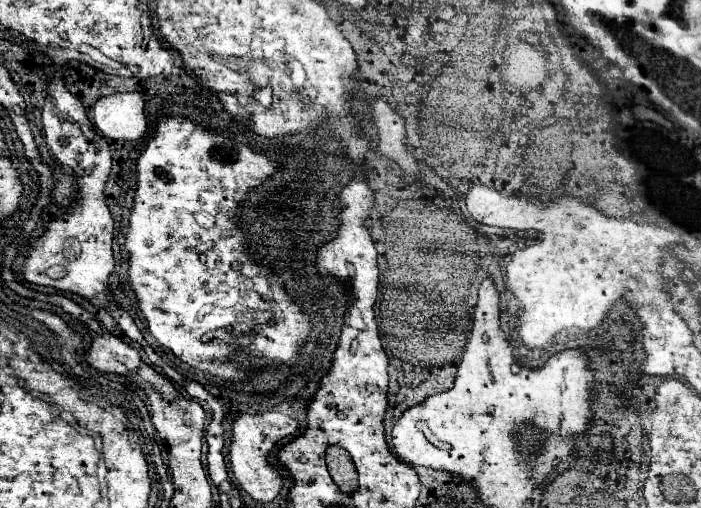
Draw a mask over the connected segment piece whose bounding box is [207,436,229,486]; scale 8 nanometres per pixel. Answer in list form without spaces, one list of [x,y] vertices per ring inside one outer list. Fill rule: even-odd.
[[[212,436],[207,437],[207,443],[209,446],[207,457],[209,475],[212,482],[219,486],[223,481],[229,479],[228,471],[221,450],[212,450]]]

